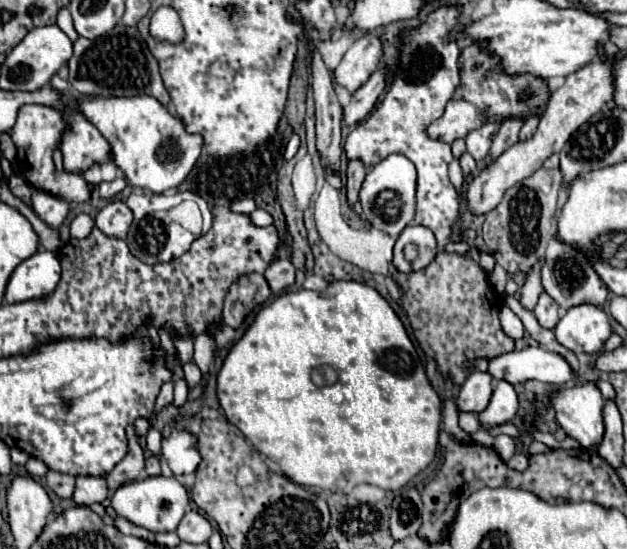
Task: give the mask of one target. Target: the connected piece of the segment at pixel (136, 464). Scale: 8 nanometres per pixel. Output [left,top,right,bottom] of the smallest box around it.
[102,429,146,507]

